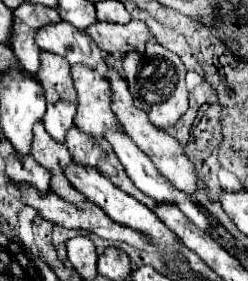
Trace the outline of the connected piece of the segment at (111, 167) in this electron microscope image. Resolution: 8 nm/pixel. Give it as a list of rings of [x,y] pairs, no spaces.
[[[72,127],[66,133],[66,147],[74,159],[74,163],[78,165],[86,165],[86,167],[96,167],[104,177],[108,177],[116,187],[120,187],[122,191],[130,193],[132,197],[136,197],[138,201],[146,203],[150,211],[154,211],[156,201],[150,201],[150,197],[142,195],[138,189],[134,189],[134,183],[126,177],[122,163],[118,161],[118,157],[114,157],[114,151],[110,149],[108,141],[94,141],[90,135],[78,133],[76,127]]]

